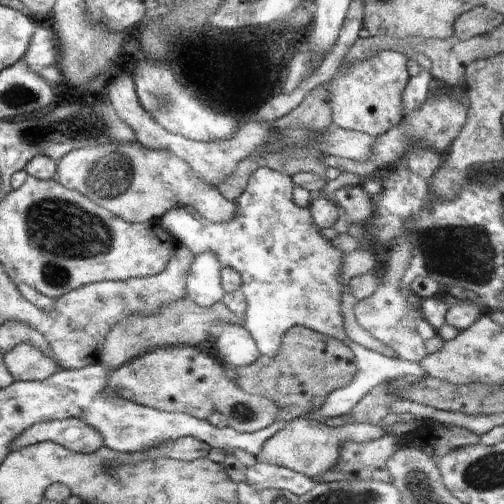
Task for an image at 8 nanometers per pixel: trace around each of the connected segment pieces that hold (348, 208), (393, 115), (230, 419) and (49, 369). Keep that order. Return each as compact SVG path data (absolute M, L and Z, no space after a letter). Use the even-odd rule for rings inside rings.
M365 185L345 186L336 190L332 196L338 208L348 214L346 218L352 222L364 223L375 213L372 191Z
M382 50L382 52L376 52L374 56L370 56L364 62L356 62L352 68L348 66L348 70L343 70L340 67L330 80L328 90L326 90L326 96L328 96L328 102L330 102L332 122L335 127L380 137L390 130L390 128L396 126L402 120L404 114L404 100L402 100L402 96L408 83L408 78L410 78L408 68L406 67L408 60L403 53Z
M194 346L162 347L140 355L108 373L115 396L135 405L166 412L180 412L198 420L218 412L227 419L227 427L235 432L254 433L271 426L288 411L278 408L272 400L243 392L228 380L216 356L208 356Z
M21 344L14 350L6 352L6 354L3 354L3 362L7 369L10 370L15 381L42 381L53 376L60 369L55 360L46 358L44 352L40 352L38 348L30 346L30 344Z

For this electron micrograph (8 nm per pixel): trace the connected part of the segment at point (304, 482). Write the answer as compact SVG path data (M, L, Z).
M259 461L246 470L246 483L259 492L279 489L292 492L298 497L306 494L318 484L312 478L298 474L290 468Z

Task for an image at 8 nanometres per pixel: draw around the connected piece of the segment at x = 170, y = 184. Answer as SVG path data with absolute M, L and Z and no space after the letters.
M102 144L68 152L58 162L56 180L60 184L96 200L112 214L128 222L161 218L175 207L190 206L211 224L230 222L236 214L232 201L224 199L217 188L208 186L176 154L158 148L132 144Z

